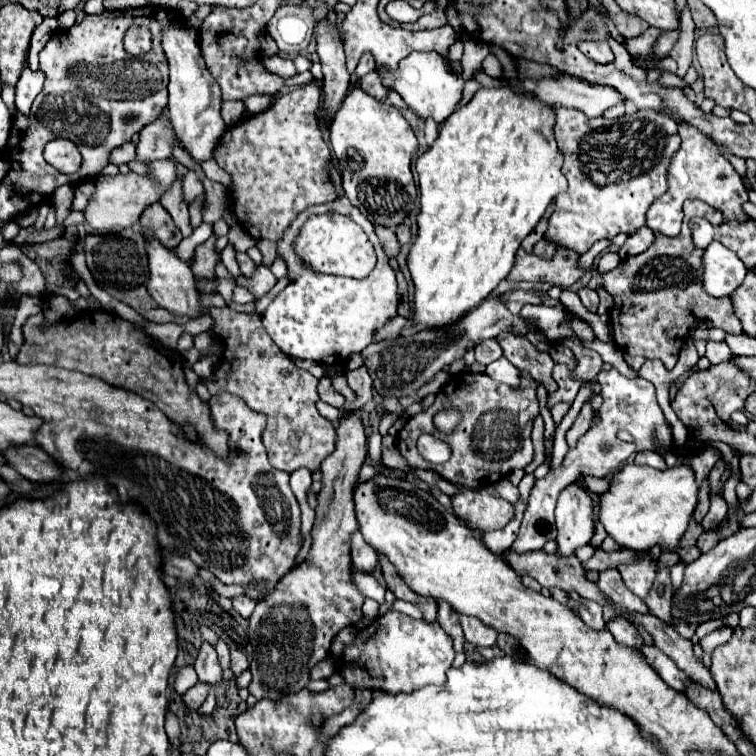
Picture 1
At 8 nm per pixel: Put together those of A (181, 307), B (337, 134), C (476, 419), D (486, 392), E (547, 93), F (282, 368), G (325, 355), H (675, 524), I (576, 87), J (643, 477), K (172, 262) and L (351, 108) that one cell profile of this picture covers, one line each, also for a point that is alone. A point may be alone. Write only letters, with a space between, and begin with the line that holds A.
A K
B L
C D
E I
F
G
H J

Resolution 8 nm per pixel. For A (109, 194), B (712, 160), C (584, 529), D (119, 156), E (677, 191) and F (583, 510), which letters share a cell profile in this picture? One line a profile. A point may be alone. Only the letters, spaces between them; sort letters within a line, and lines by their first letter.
A
B E
C F
D

